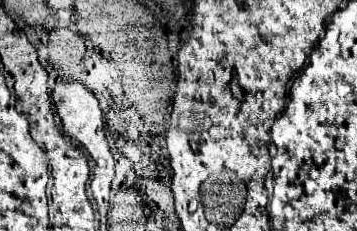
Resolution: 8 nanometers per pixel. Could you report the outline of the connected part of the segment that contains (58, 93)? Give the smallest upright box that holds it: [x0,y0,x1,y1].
[50,81,114,213]

